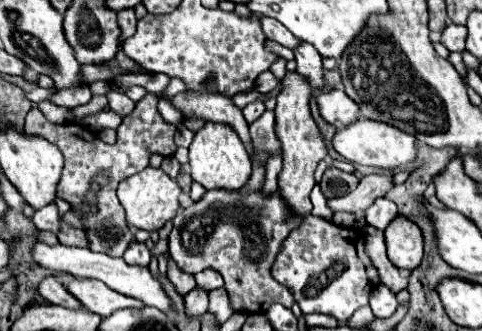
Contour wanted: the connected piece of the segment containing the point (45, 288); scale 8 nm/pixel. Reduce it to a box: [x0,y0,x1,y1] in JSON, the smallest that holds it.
[38,277,82,309]

